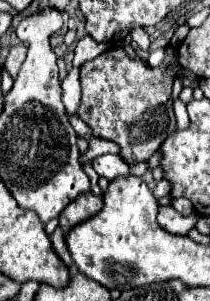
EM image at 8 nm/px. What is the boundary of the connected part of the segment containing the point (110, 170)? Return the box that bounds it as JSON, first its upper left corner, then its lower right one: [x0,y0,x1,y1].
[93,155,129,181]

